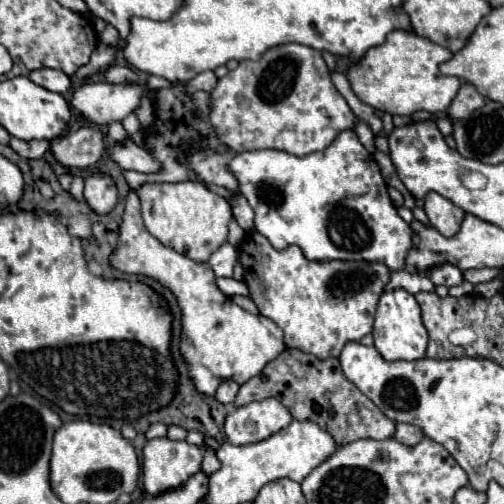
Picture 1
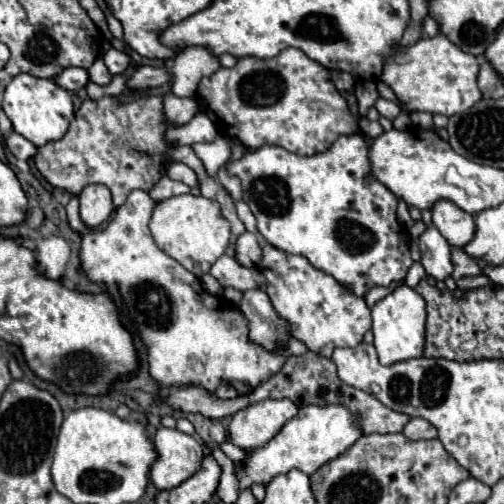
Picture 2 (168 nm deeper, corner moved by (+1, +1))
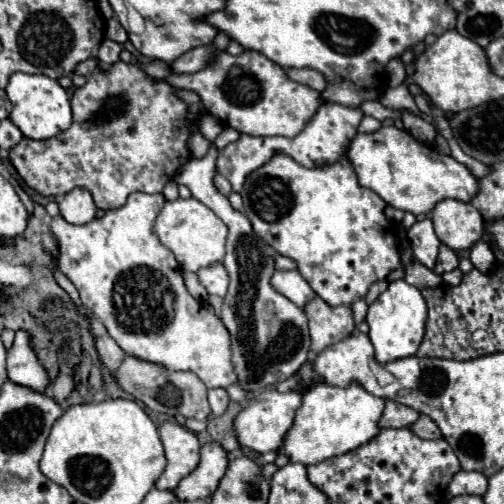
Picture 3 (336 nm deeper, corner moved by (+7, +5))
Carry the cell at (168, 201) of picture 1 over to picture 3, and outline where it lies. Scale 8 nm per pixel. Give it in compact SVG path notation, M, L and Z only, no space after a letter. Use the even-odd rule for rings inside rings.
M178 198L174 202L166 202L162 212L156 218L154 232L160 238L160 242L172 250L182 270L196 272L200 268L220 264L226 254L226 248L224 248L226 234L228 234L226 224L196 198L190 198L190 200Z

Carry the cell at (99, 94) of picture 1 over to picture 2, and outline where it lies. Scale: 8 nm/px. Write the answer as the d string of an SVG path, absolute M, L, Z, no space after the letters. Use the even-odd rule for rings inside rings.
M138 66L134 74L126 80L126 88L130 92L144 90L144 88L158 88L170 80L166 68L152 68L152 66Z

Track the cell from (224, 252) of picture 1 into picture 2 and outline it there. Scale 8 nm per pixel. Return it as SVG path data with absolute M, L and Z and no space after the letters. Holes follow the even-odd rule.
M224 254L220 256L212 268L210 268L210 274L226 288L226 286L232 286L240 292L246 292L250 288L262 288L264 286L264 278L262 274L258 274L258 270L250 270L250 268L244 268L240 266L232 256Z

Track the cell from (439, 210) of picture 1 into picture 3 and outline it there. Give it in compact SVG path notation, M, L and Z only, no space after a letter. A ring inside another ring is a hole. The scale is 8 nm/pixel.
M442 200L432 210L430 218L436 236L452 250L468 250L484 234L484 218L468 202Z

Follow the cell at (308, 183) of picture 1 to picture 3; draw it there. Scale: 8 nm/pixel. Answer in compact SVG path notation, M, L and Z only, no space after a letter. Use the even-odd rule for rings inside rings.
M276 154L246 178L240 196L254 232L276 252L292 258L328 306L352 306L374 282L402 266L396 232L384 216L386 202L358 184L346 156L324 168L304 168L290 156Z

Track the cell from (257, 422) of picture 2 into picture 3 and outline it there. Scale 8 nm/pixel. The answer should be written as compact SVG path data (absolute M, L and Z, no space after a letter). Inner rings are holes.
M268 388L260 394L256 394L252 398L252 402L246 408L242 408L242 412L234 420L238 442L260 454L272 452L272 450L278 452L284 444L284 436L286 436L288 428L292 428L292 422L294 422L294 416L296 416L296 410L300 408L300 404L302 404L302 392L282 394L274 388Z

